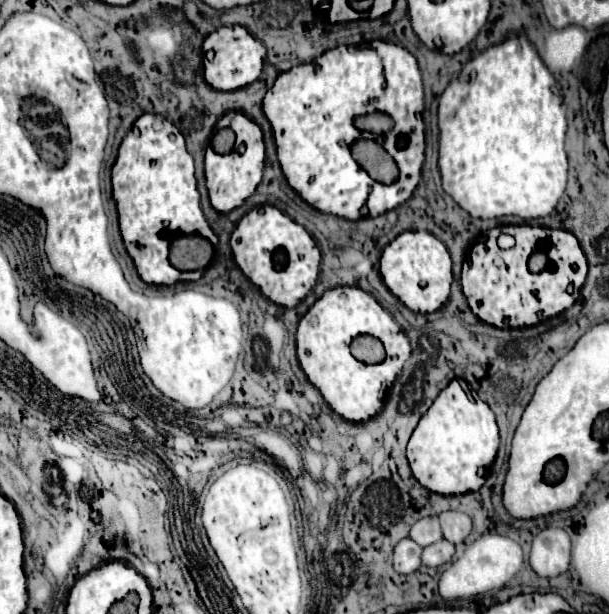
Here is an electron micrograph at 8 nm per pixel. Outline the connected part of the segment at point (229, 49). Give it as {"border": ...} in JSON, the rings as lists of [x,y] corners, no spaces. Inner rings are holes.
{"border":[[[223,26],[215,30],[213,34],[205,38],[203,48],[211,48],[215,52],[213,60],[205,58],[203,62],[205,82],[215,90],[237,90],[237,88],[253,84],[259,78],[265,64],[265,56],[267,56],[263,42],[253,38],[243,26]]]}

